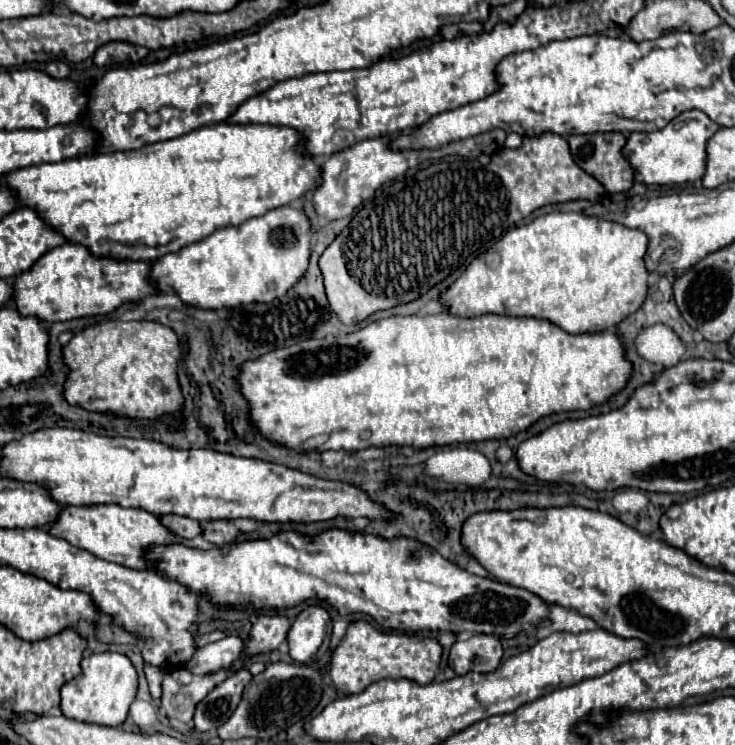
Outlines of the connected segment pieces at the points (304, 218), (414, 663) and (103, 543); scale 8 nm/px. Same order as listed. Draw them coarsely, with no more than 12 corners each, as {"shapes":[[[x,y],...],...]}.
{"shapes":[[[283,206],[155,260],[157,290],[219,310],[307,274],[311,220]],[[357,620],[335,648],[329,676],[361,694],[383,678],[429,684],[437,638],[383,632]],[[65,506],[51,534],[101,560],[151,570],[147,546],[181,542],[155,514]]]}

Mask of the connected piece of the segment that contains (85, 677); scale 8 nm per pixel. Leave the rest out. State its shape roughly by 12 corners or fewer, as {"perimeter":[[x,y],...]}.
{"perimeter":[[89,654],[61,688],[67,718],[119,726],[137,696],[125,654]]}

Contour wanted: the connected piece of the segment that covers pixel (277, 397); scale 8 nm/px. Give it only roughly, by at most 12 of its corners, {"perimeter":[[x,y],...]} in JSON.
{"perimeter":[[391,316],[243,364],[297,452],[503,440],[633,374],[615,330]]}

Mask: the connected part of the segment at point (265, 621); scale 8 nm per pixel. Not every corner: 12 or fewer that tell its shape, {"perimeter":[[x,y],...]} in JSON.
{"perimeter":[[261,614],[245,654],[275,650],[291,628],[285,614]]}

